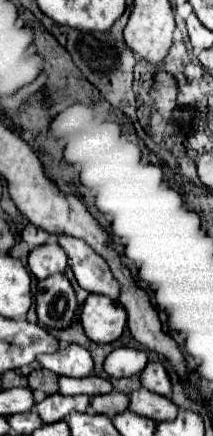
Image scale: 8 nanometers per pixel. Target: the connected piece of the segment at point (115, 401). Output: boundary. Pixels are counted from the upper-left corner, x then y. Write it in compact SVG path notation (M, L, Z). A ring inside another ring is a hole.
M111 392L103 396L93 396L91 398L91 410L97 414L105 414L109 418L129 410L129 396L121 392Z

